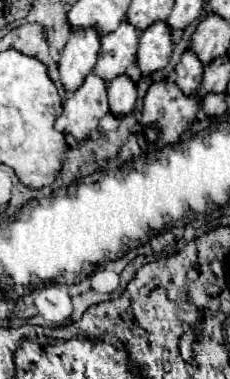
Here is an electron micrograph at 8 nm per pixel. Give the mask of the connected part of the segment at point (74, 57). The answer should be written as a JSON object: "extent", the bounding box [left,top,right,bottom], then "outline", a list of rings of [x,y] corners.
{"extent":[58,30,100,92],"outline":[[[74,30],[64,46],[58,62],[60,80],[66,92],[76,92],[86,76],[94,70],[100,50],[100,36],[96,30]]]}

